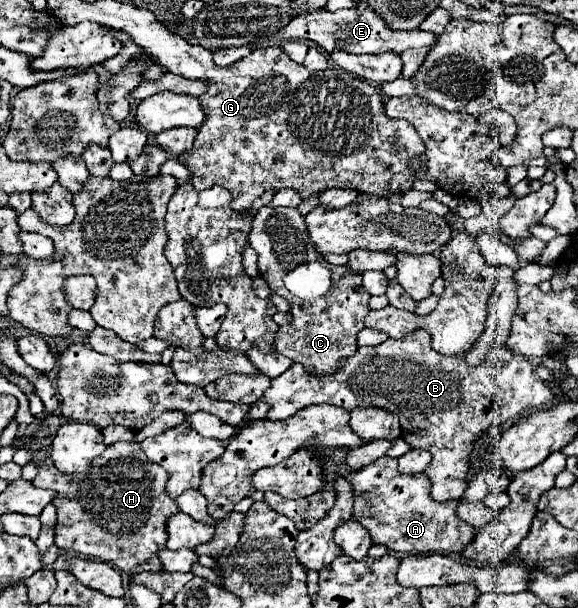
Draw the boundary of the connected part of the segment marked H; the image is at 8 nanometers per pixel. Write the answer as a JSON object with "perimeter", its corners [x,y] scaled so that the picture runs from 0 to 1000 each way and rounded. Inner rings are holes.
{"perimeter":[[[197,727],[190,730],[170,753],[156,760],[156,770],[131,780],[104,780],[90,753],[80,750],[66,763],[66,783],[55,789],[66,803],[87,803],[97,809],[90,829],[97,832],[100,859],[93,865],[97,875],[97,898],[107,905],[121,905],[131,911],[145,911],[156,918],[170,918],[194,931],[204,931],[211,941],[235,947],[249,938],[277,938],[273,928],[273,905],[287,898],[287,852],[308,842],[304,826],[287,809],[291,776],[280,773],[277,763],[260,760],[239,727]]]}

